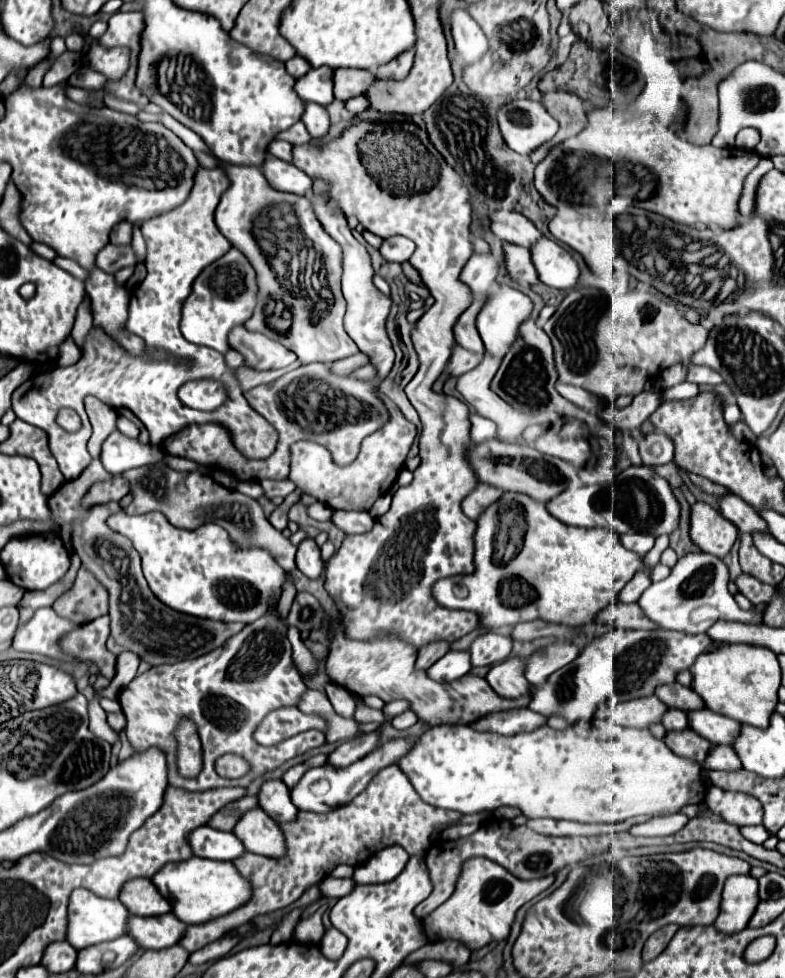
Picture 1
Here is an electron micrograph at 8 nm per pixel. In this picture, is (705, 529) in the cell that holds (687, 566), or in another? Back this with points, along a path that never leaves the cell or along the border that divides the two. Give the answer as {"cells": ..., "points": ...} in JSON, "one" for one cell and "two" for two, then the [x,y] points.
{"cells":"two","points":[[698,549],[705,552],[710,552],[712,555],[717,555],[719,558],[722,558]]}

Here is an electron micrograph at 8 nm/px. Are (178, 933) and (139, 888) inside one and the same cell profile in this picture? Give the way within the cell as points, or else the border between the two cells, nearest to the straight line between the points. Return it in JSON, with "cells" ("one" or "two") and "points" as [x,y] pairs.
{"cells":"two","points":[[132,917],[134,915],[142,917],[153,917],[158,915],[165,915],[166,913],[171,912]]}

